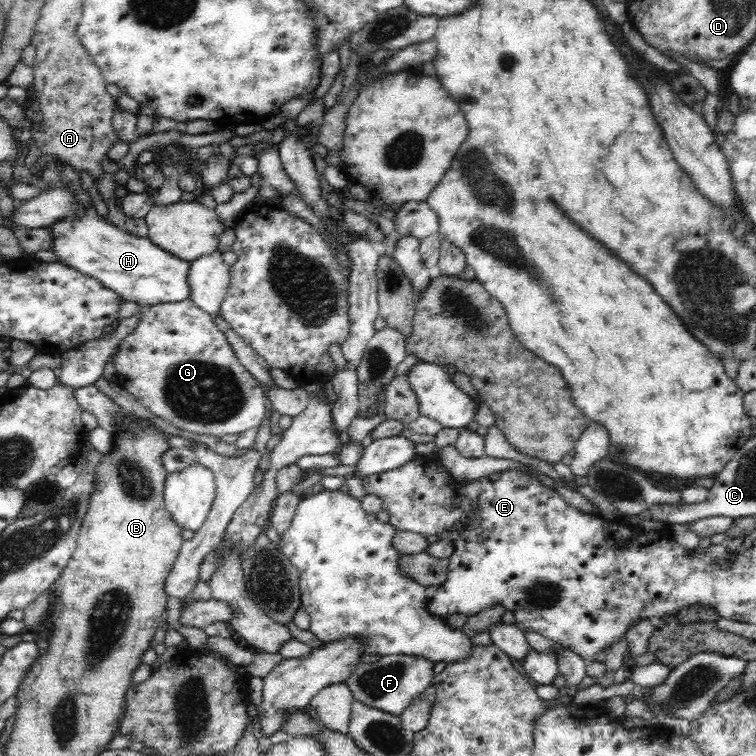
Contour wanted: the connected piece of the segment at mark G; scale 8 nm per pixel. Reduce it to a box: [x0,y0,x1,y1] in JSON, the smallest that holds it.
[115,299,266,437]

